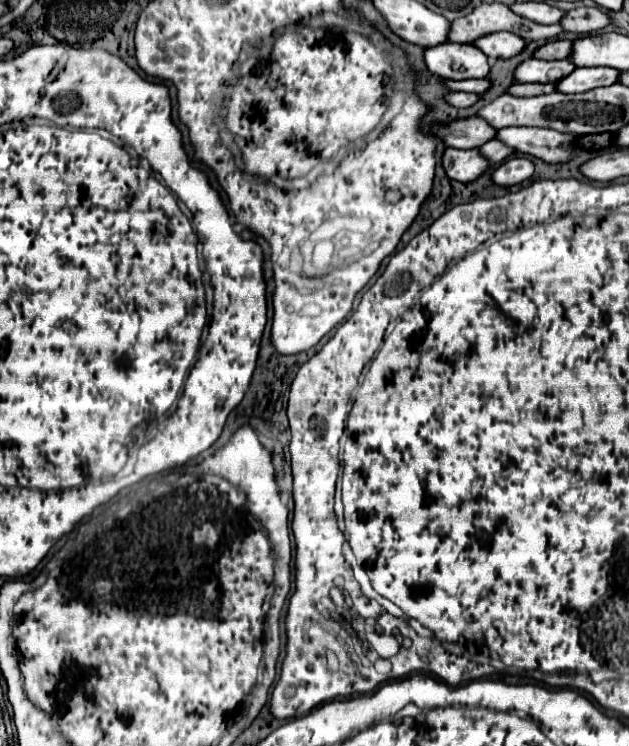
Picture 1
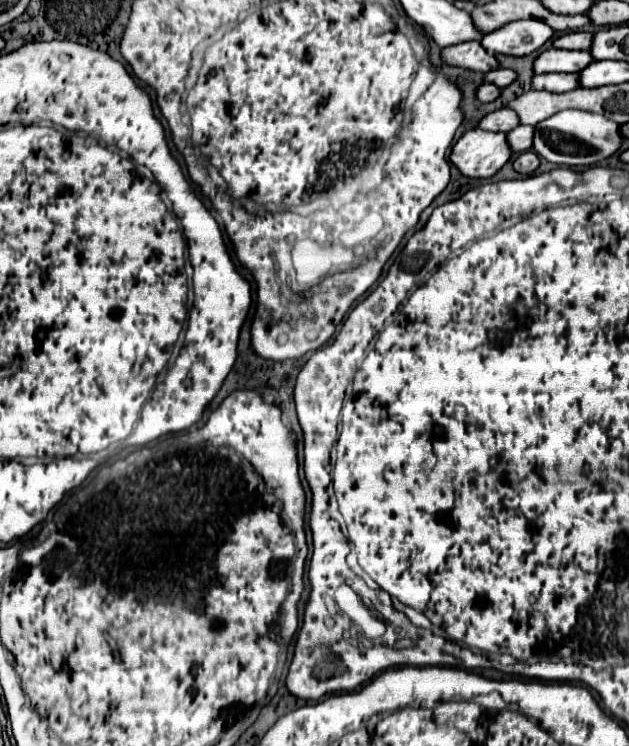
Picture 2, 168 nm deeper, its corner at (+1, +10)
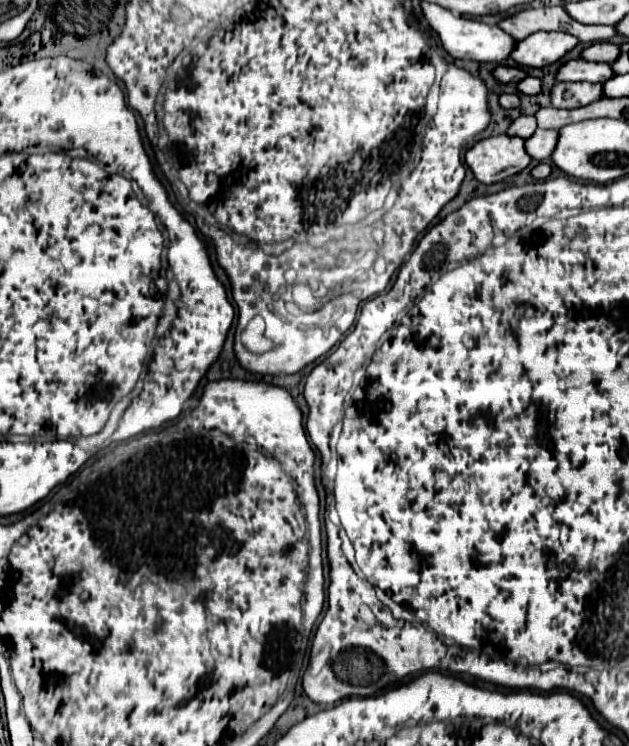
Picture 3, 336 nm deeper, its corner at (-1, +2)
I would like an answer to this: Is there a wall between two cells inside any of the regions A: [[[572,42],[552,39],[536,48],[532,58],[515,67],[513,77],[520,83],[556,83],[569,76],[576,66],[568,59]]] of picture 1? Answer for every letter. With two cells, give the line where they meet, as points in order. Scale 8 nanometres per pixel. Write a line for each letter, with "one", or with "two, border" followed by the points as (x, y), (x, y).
A: two, border (532, 57), (547, 60), (567, 58)

